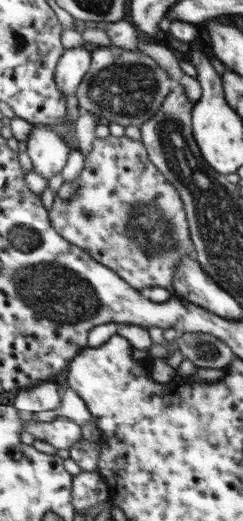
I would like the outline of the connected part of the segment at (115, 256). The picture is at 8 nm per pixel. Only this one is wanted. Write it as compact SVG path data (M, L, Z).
M126 135L97 138L92 143L82 173L74 181L64 182L56 192L50 219L68 241L86 249L96 261L114 270L128 285L139 291L156 287L169 290L175 283L184 256L196 257L191 223L187 220L186 206L179 195L179 189L156 168L147 155L143 141L134 141Z

